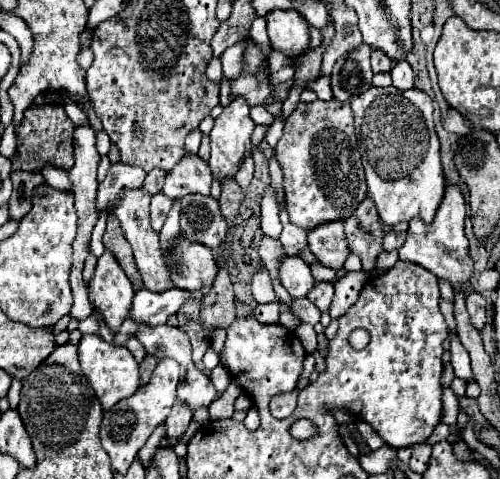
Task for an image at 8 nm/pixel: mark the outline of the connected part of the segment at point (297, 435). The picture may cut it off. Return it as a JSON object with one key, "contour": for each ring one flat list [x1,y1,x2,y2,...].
{"contour":[[308,419,296,421,290,428,292,437,298,440,305,440,313,437,318,433,316,426]]}

